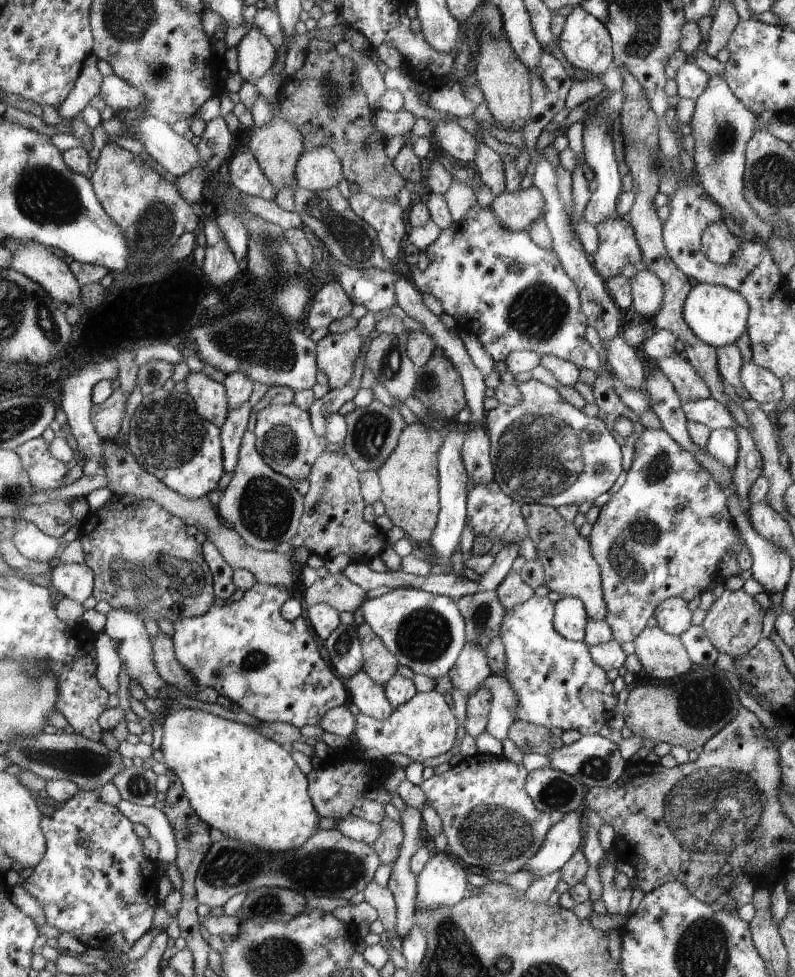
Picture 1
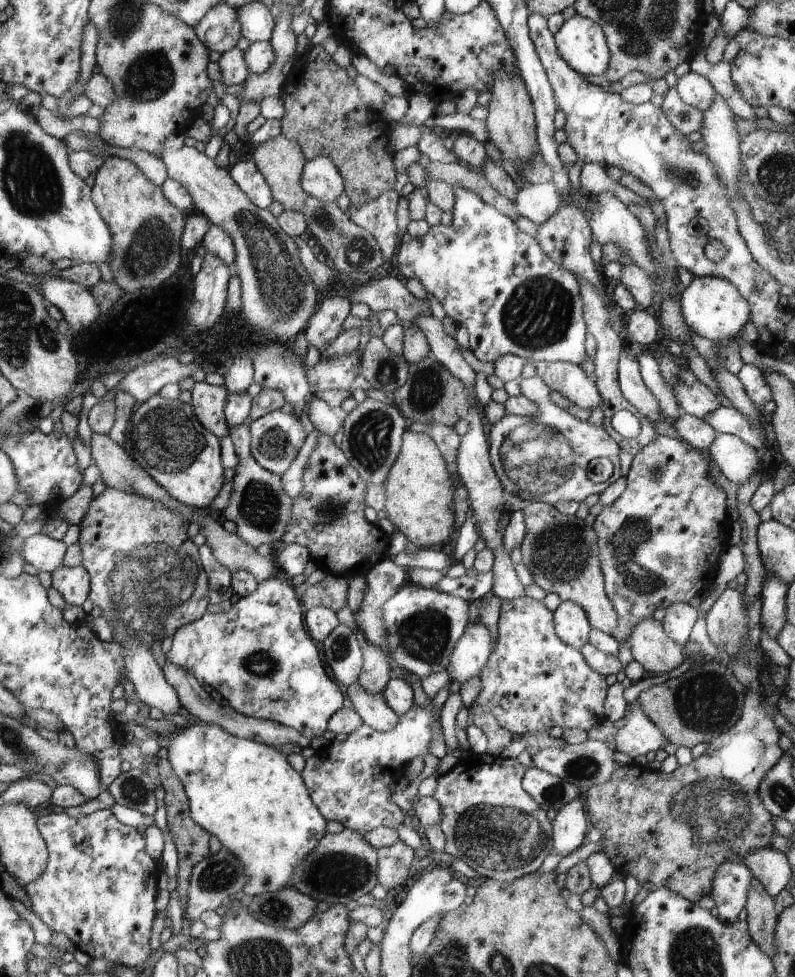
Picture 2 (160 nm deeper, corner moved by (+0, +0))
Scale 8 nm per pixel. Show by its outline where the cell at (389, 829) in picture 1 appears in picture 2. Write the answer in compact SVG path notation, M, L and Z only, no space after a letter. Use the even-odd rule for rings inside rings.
M399 840L391 847L378 850L378 882L388 892L396 893L410 878L415 850Z

